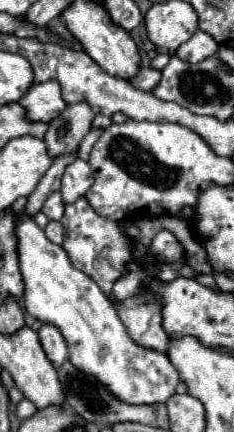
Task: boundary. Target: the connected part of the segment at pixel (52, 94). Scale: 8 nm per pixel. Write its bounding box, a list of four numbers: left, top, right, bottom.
[18,81,66,123]

